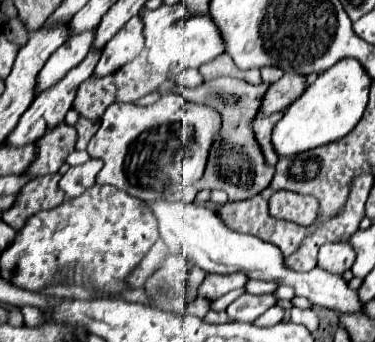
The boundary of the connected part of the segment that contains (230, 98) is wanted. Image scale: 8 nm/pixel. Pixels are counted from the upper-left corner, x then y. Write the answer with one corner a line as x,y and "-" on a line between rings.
217,78
217,80
201,84
201,88
191,90
191,100
205,102
217,108
217,112
221,112
223,116
223,128
209,152
209,164
205,168
205,174
195,184
197,190
219,188
229,194
229,202
237,202
237,200
253,198
267,188
267,184
273,178
275,168
265,164
261,150
257,148
257,142
253,140
253,132
249,132
249,120
255,118
261,96
265,94
265,88
267,84
253,86
237,78

